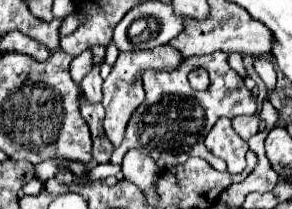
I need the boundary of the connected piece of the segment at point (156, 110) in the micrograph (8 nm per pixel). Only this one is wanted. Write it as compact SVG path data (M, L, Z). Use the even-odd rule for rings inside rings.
M214 51L212 55L192 55L188 57L176 71L162 73L162 71L144 71L142 75L146 99L134 111L132 119L126 127L126 137L120 147L114 149L112 163L120 165L122 157L130 149L144 151L150 155L160 171L170 171L176 165L186 163L190 157L206 159L216 171L226 171L226 163L220 157L214 157L206 147L204 139L214 127L216 119L228 117L234 119L238 115L254 115L256 113L256 99L250 97L250 91L244 87L242 77L230 69L228 55L222 51ZM194 69L206 69L210 75L210 85L206 91L196 91L188 83L188 73Z

